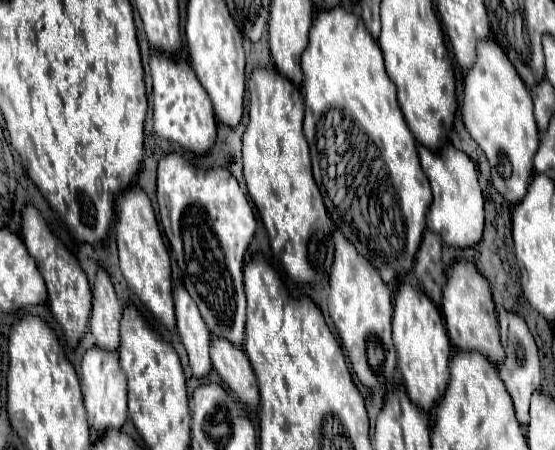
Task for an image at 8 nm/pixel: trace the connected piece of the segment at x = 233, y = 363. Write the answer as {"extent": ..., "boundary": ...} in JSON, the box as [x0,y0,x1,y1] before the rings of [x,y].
{"extent":[211,339,259,409],"boundary":[[[213,339],[211,363],[219,377],[225,381],[225,385],[237,395],[243,405],[251,409],[259,405],[257,379],[253,375],[247,355],[241,349],[233,347],[233,343],[229,343],[227,339]]]}

